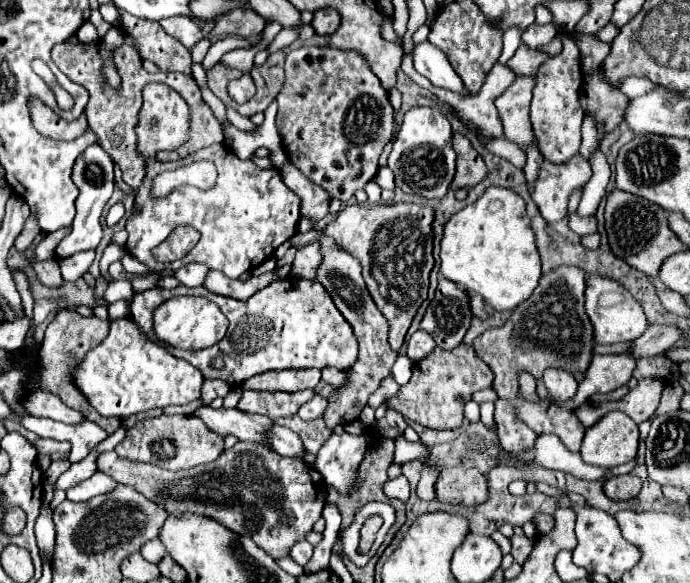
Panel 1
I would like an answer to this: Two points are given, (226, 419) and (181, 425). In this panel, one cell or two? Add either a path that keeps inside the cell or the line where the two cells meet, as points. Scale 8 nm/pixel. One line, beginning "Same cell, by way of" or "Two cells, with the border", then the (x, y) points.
Two cells, with the border (193, 415), (196, 419), (202, 420), (203, 424), (211, 432), (223, 437)

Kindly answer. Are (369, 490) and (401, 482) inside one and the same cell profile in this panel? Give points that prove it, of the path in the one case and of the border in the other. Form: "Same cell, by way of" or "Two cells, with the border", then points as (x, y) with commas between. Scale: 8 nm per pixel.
Two cells, with the border (388, 477), (388, 480), (384, 481), (384, 484), (381, 486), (383, 492), (389, 498), (401, 499), (403, 502), (406, 502)

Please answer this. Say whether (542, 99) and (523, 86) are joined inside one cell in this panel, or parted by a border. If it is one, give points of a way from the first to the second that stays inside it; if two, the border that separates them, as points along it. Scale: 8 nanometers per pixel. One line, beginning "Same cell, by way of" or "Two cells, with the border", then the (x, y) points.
Two cells, with the border (535, 138), (532, 122), (530, 121), (530, 105), (531, 100), (533, 99), (533, 92), (536, 86), (536, 74)

